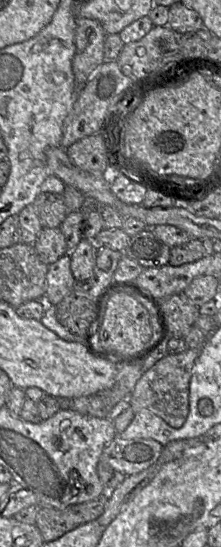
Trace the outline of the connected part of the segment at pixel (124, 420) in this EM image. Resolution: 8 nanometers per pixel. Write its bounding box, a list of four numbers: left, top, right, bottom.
[113,348,200,435]

